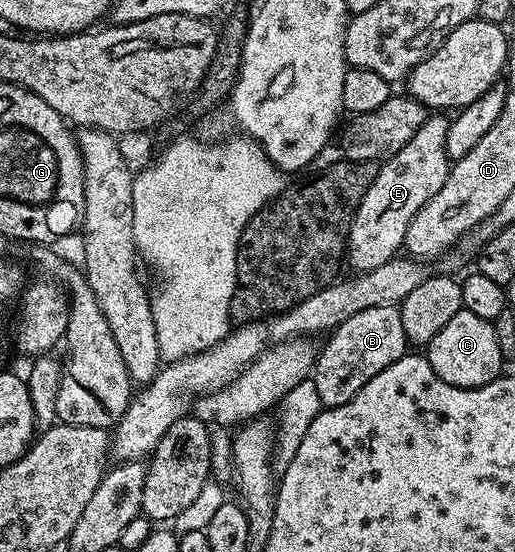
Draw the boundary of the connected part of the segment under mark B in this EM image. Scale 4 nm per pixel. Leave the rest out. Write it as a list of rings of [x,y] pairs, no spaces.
[[[397,304],[356,311],[356,315],[344,319],[344,323],[337,325],[326,339],[326,346],[317,350],[312,379],[327,409],[348,403],[368,379],[376,379],[384,367],[396,363],[396,359],[408,353],[401,308]]]

